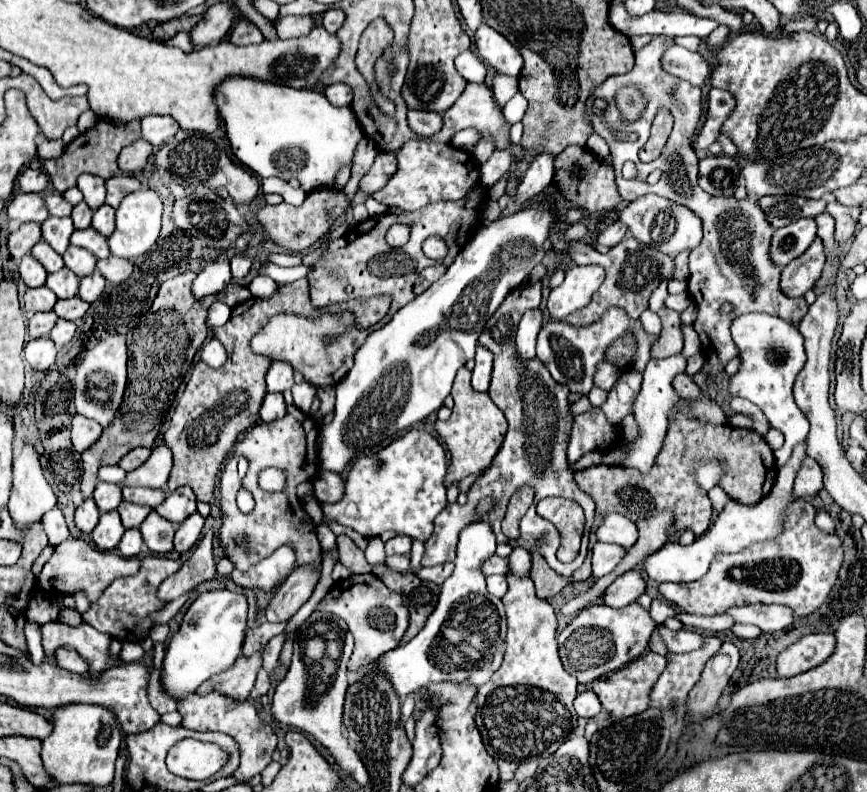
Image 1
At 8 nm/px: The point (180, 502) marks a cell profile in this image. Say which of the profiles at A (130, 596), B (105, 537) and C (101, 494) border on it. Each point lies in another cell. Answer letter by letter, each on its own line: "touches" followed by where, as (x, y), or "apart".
A: apart
B: apart
C: apart

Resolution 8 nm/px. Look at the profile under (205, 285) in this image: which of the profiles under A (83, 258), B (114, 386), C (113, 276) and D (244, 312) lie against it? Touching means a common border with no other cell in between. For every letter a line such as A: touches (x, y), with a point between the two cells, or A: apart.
A: apart
B: apart
C: apart
D: apart

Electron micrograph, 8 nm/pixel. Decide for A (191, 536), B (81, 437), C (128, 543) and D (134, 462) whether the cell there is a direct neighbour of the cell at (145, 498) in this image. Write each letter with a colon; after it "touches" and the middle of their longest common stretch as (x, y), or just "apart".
A: apart
B: apart
C: apart
D: apart

